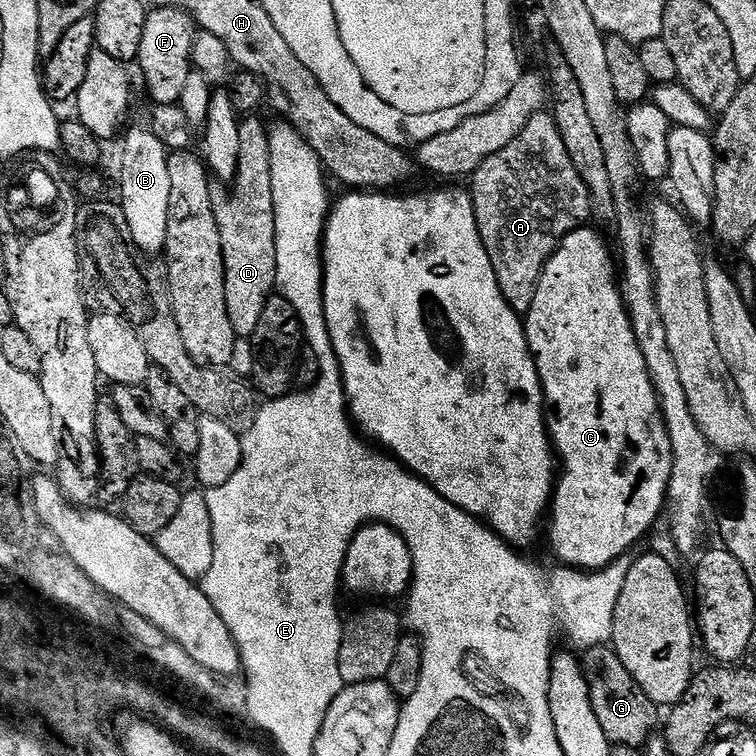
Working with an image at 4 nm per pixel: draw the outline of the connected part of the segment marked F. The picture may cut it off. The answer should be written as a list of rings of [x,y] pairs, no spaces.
[[[152,8],[146,18],[146,26],[142,26],[142,42],[140,43],[140,55],[138,65],[144,75],[144,84],[148,87],[148,96],[153,100],[153,105],[161,104],[179,105],[182,98],[182,90],[186,87],[186,78],[192,73],[192,47],[198,31],[198,25],[189,12],[183,12],[181,8]]]

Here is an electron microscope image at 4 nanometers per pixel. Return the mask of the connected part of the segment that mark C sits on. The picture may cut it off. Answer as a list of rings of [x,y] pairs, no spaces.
[[[585,226],[582,228],[575,228],[567,238],[563,240],[556,248],[556,252],[551,258],[544,264],[542,270],[542,278],[538,282],[538,294],[534,294],[534,306],[530,306],[530,310],[526,314],[524,320],[524,332],[528,335],[528,348],[532,352],[532,357],[536,363],[536,369],[538,370],[538,378],[542,382],[542,390],[544,391],[544,406],[546,409],[546,419],[548,421],[548,434],[552,438],[552,446],[555,455],[558,457],[559,463],[562,467],[558,472],[558,483],[555,485],[552,493],[552,502],[550,505],[550,524],[552,520],[552,552],[561,560],[561,565],[571,566],[577,570],[595,570],[597,568],[604,568],[608,564],[613,564],[618,559],[621,559],[628,551],[651,530],[656,524],[656,519],[662,516],[662,513],[666,508],[666,501],[668,498],[668,483],[670,482],[670,474],[672,473],[672,447],[670,446],[670,438],[668,437],[668,431],[664,425],[664,419],[660,413],[660,400],[656,396],[654,390],[654,382],[650,382],[650,374],[646,370],[646,358],[642,356],[642,350],[638,348],[638,342],[634,338],[634,330],[632,329],[632,323],[628,317],[628,305],[624,301],[624,295],[622,293],[621,285],[618,283],[618,268],[614,263],[614,252],[608,249],[608,244],[595,232],[597,229],[592,226]]]

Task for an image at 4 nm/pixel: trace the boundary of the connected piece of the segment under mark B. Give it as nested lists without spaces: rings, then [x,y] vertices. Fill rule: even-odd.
[[[151,127],[130,128],[127,129],[128,137],[124,140],[124,153],[120,156],[119,199],[136,245],[146,254],[160,254],[164,252],[170,214],[170,152]]]

